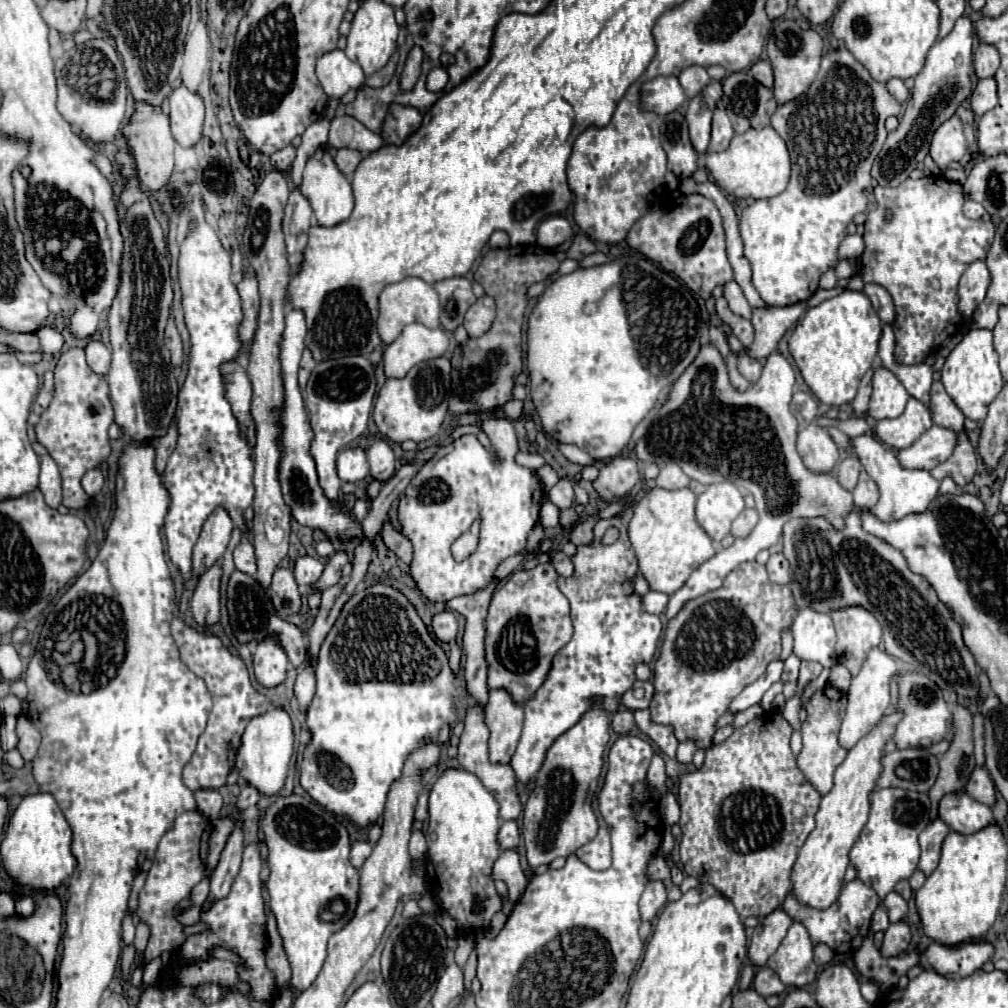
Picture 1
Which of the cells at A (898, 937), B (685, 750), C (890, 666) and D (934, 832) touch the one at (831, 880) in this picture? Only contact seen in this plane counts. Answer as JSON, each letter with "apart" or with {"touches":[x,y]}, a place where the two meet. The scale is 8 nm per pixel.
{"A":"apart","B":"apart","C":{"touches":[870,730]},"D":"apart"}

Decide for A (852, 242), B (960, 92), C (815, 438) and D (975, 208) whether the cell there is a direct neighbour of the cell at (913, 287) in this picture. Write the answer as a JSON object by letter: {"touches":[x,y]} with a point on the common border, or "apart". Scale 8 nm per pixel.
{"A":{"touches":[863,248]},"B":{"touches":[892,186]},"C":"apart","D":{"touches":[966,215]}}

